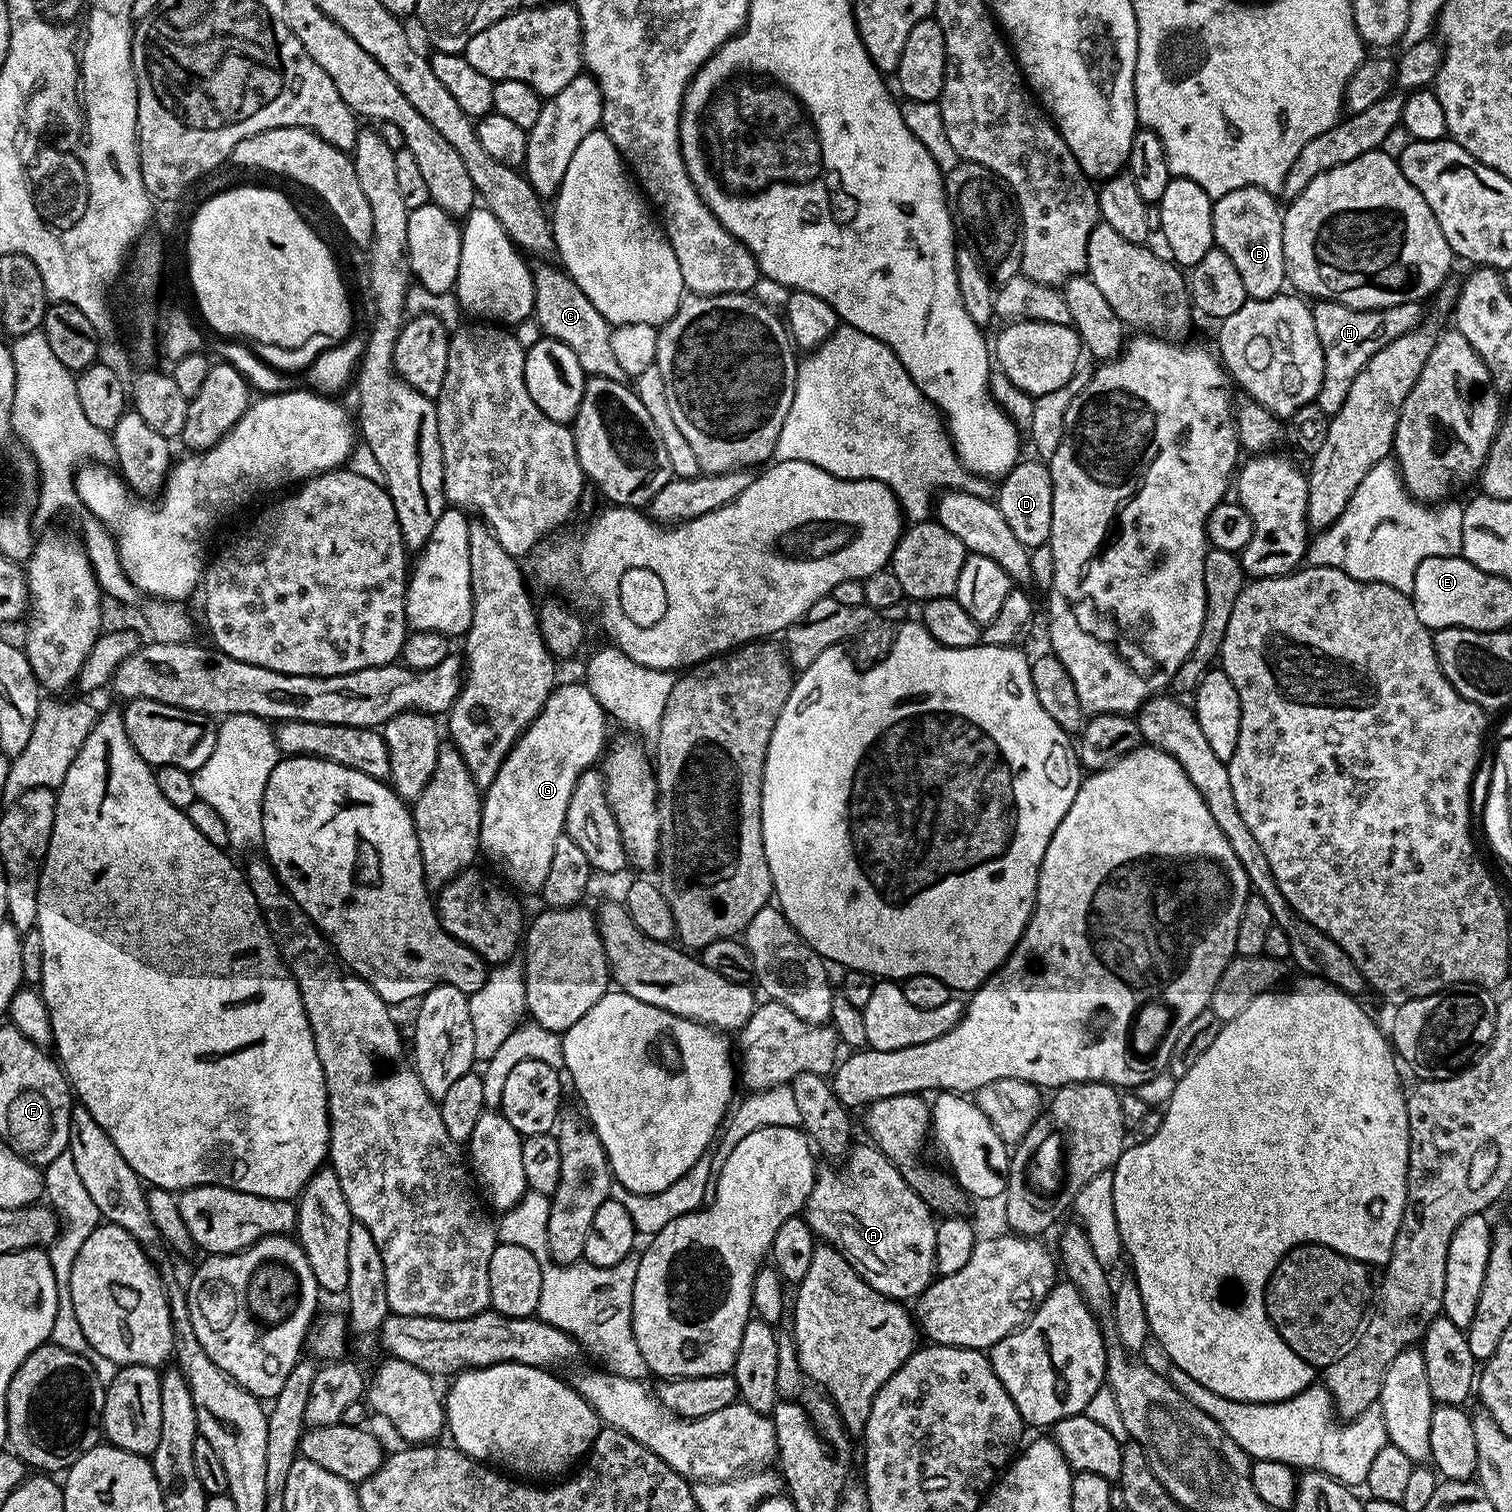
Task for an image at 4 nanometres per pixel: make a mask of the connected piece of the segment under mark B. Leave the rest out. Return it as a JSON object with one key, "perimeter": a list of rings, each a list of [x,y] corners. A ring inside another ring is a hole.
{"perimeter":[[[1242,186],[1232,188],[1226,194],[1215,197],[1212,206],[1215,247],[1221,248],[1226,254],[1226,258],[1230,258],[1230,262],[1234,262],[1234,267],[1242,278],[1242,286],[1246,286],[1246,294],[1250,300],[1268,300],[1271,296],[1281,295],[1286,288],[1284,247],[1282,246],[1284,214],[1281,205],[1276,205],[1276,200],[1272,196],[1275,195],[1269,189]]]}

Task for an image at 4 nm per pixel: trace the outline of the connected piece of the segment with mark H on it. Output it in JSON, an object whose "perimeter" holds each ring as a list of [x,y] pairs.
{"perimeter":[[[1317,299],[1311,309],[1314,327],[1318,330],[1318,342],[1322,342],[1324,377],[1314,403],[1329,417],[1342,410],[1342,402],[1346,402],[1346,394],[1350,394],[1350,382],[1358,378],[1358,370],[1362,370],[1362,366],[1366,366],[1366,362],[1370,362],[1378,350],[1394,342],[1394,338],[1406,334],[1412,328],[1421,327],[1420,308],[1417,302],[1406,302],[1389,308],[1358,310],[1333,300]]]}

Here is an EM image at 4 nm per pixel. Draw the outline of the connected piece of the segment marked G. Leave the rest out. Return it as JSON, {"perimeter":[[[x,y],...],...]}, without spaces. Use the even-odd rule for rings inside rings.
{"perimeter":[[[583,682],[563,684],[561,683],[553,688],[551,694],[546,698],[542,710],[534,718],[532,725],[516,739],[516,745],[510,750],[502,770],[498,770],[498,778],[494,778],[492,785],[483,793],[480,805],[480,852],[483,855],[488,855],[522,891],[533,892],[533,894],[539,893],[540,887],[546,882],[546,873],[549,872],[550,862],[554,859],[554,842],[558,842],[558,838],[565,835],[566,806],[570,806],[570,794],[574,790],[574,782],[587,768],[593,767],[603,757],[606,745],[610,740],[610,735],[608,736],[609,717],[606,715],[604,707],[598,702],[598,698],[594,698],[594,694],[590,694],[587,684]]]}

